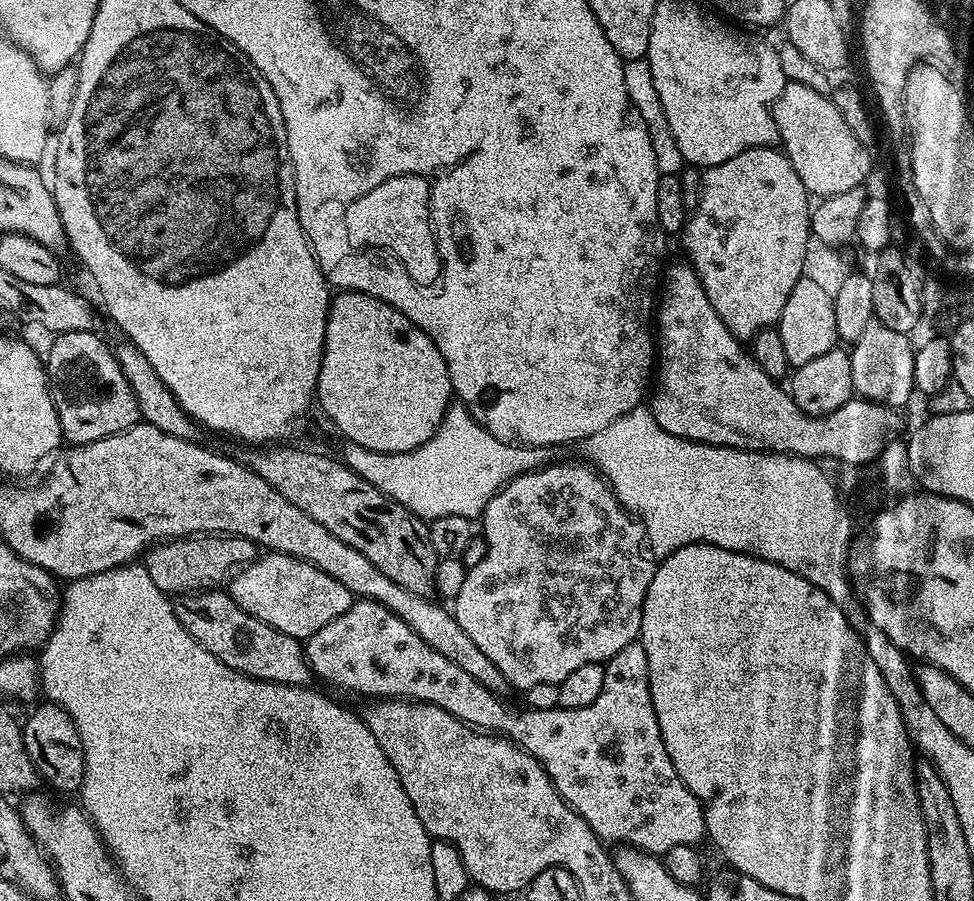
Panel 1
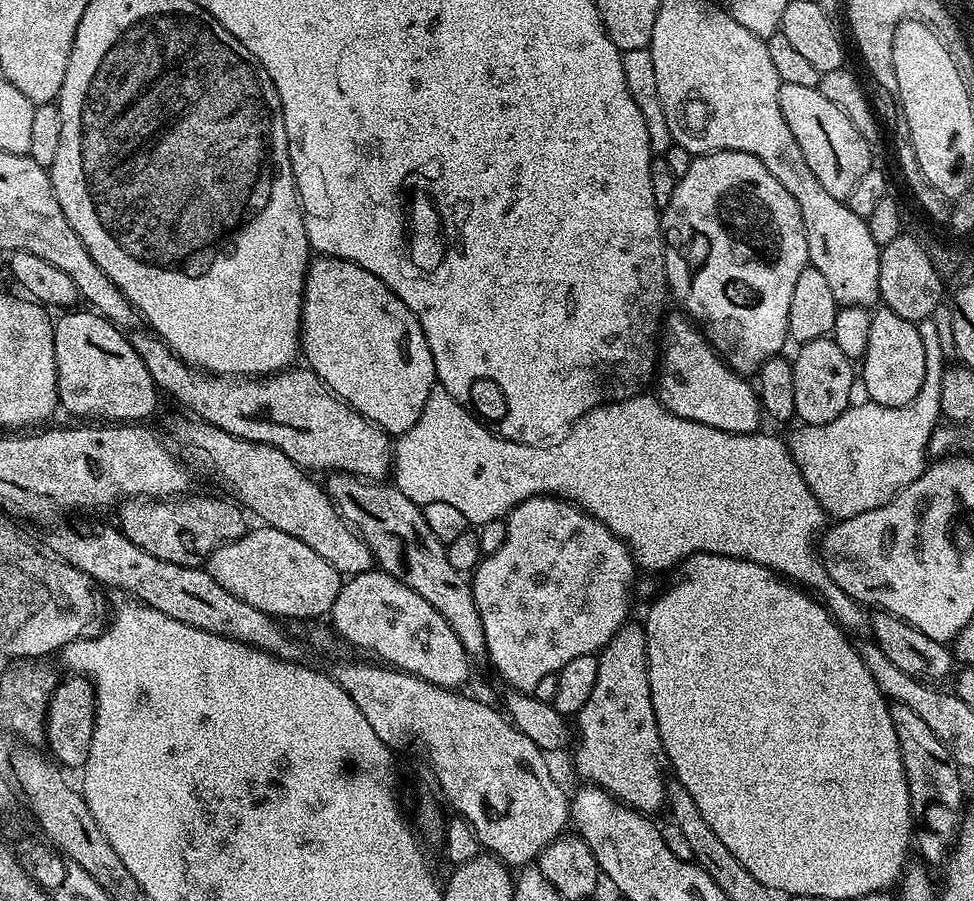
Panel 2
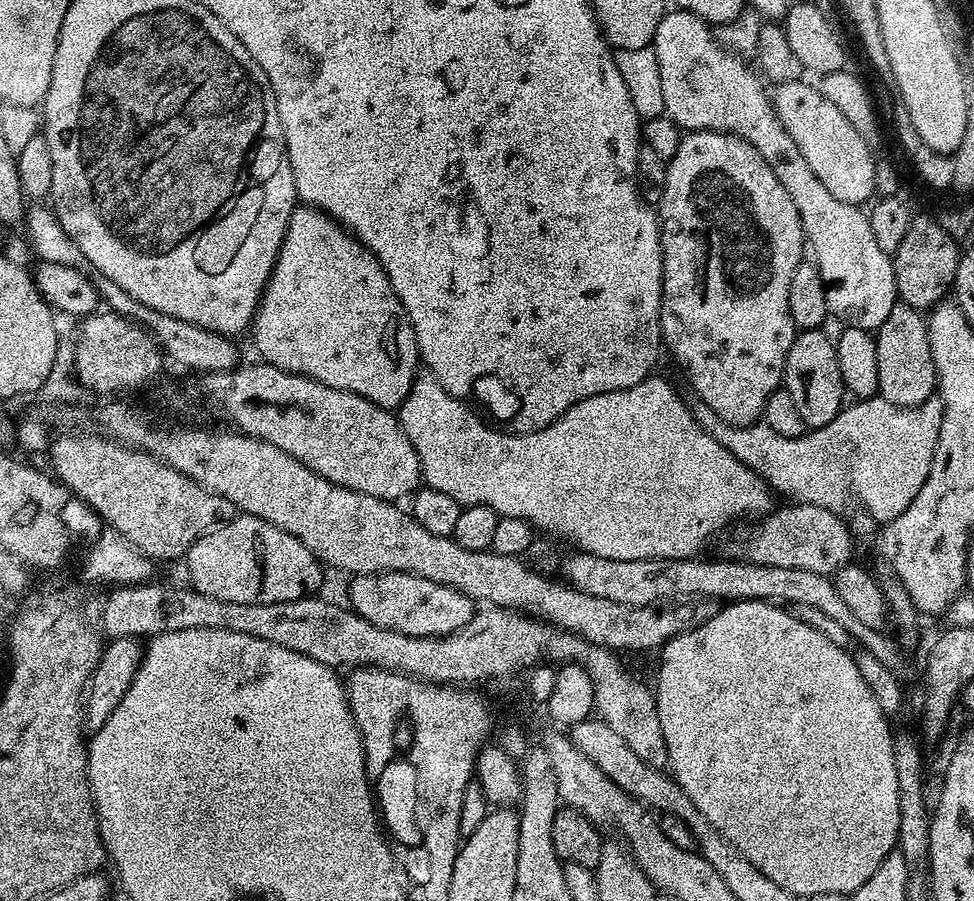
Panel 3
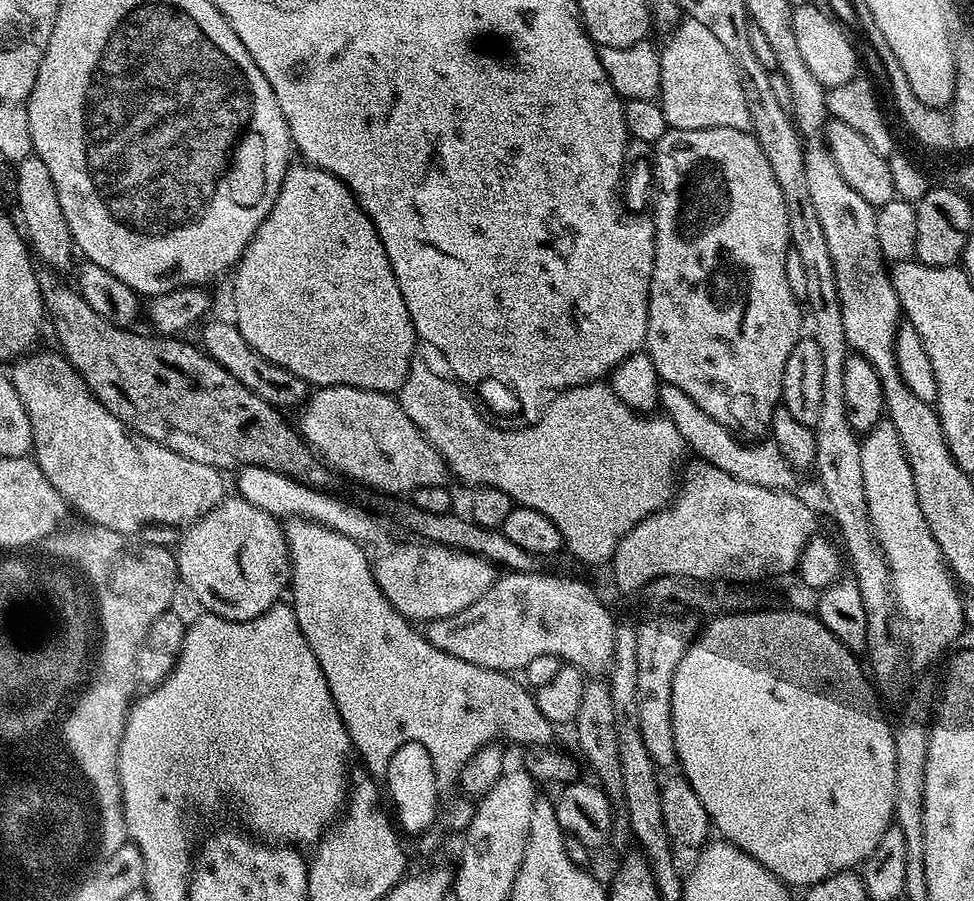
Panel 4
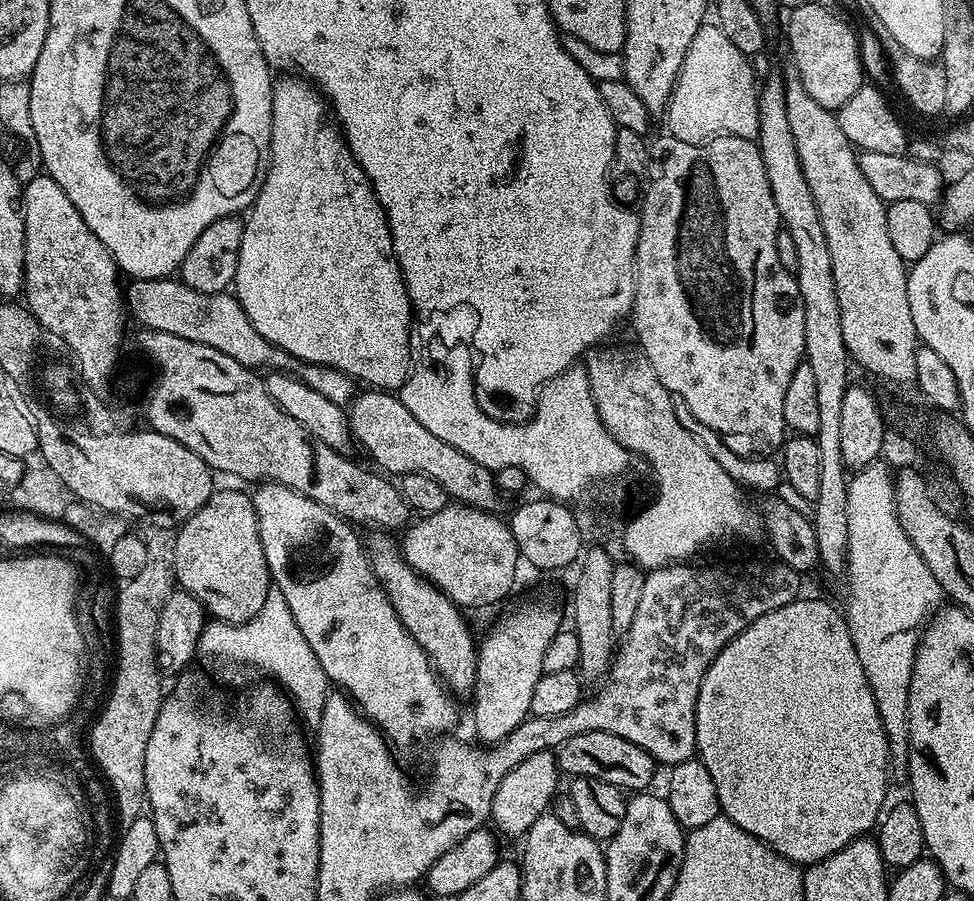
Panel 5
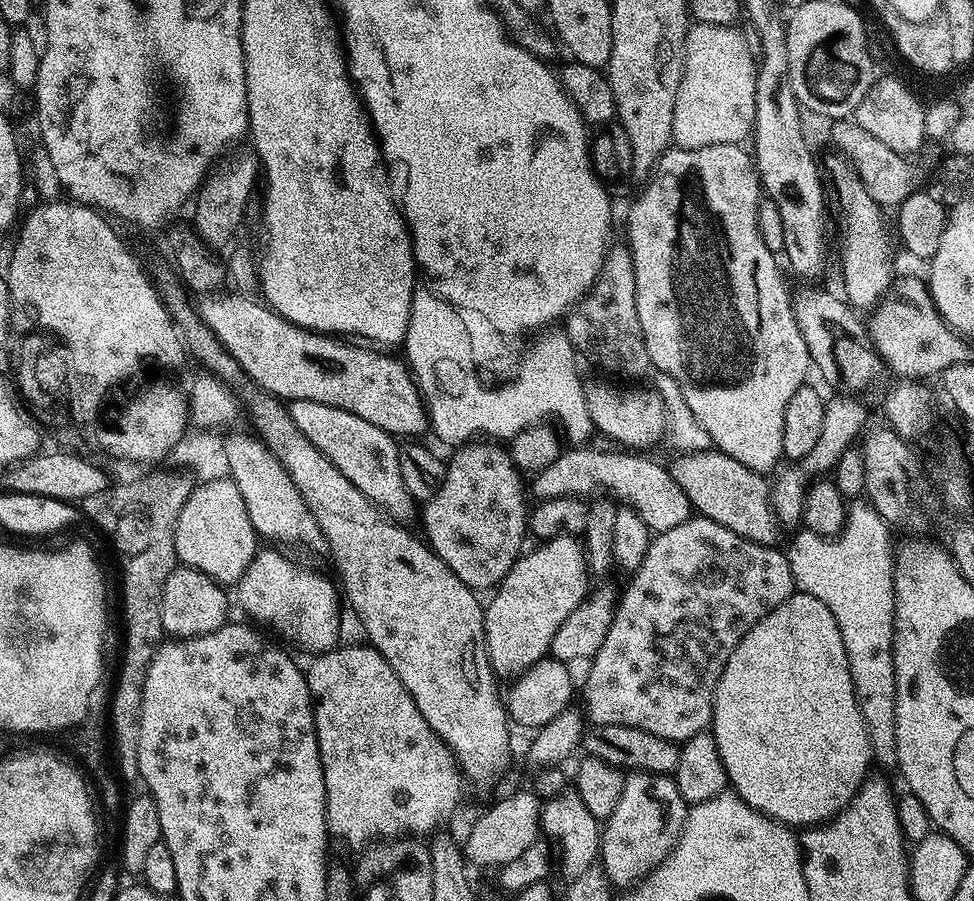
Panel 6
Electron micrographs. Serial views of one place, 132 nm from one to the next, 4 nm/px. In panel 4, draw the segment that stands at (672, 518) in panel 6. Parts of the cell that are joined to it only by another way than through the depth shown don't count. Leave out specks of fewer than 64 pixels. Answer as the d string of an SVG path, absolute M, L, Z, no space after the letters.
M330 384L320 386L309 395L306 403L303 405L302 411L299 413L300 424L298 423L298 431L304 437L309 448L328 465L333 473L345 476L348 480L353 480L356 484L365 484L368 488L373 488L376 492L389 492L392 496L400 496L403 494L411 494L414 490L418 490L422 486L441 486L445 483L444 479L449 479L450 473L448 465L444 459L438 454L438 450L432 443L424 437L418 430L418 426L414 426L414 422L410 422L410 418L406 414L406 410L402 410L399 399L395 395L387 392L375 392L374 390L366 390L365 388L355 388L354 386L346 386L345 384Z

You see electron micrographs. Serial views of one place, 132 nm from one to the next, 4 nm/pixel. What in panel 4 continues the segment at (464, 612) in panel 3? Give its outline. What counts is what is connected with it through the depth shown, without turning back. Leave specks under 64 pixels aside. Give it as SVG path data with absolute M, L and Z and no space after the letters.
M412 542L416 544L402 544L398 548L392 548L385 556L375 557L372 564L372 576L378 582L382 594L408 620L413 622L427 622L457 616L462 610L474 606L482 594L486 594L492 588L492 583L498 579L498 569L495 564L484 560L481 556L475 556L469 552L460 552L456 548L444 548L441 544L427 542Z

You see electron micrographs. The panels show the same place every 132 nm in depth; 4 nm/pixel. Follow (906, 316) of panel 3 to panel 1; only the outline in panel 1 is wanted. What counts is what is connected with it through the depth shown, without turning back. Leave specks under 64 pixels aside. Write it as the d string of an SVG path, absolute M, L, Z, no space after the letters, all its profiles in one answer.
M873 318L870 326L862 333L862 338L858 338L850 348L850 374L852 375L852 391L857 397L872 400L876 404L886 404L889 408L897 410L903 409L903 404L911 398L912 392L917 391L916 375L914 366L916 365L916 352L907 335L898 330L890 330L880 320Z

